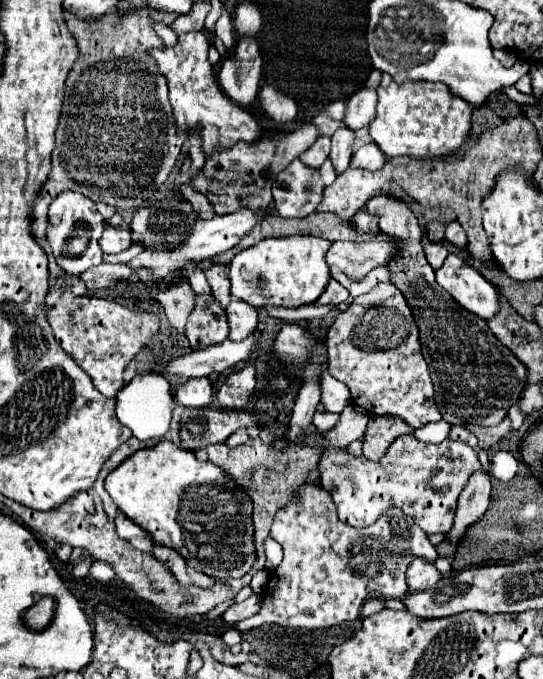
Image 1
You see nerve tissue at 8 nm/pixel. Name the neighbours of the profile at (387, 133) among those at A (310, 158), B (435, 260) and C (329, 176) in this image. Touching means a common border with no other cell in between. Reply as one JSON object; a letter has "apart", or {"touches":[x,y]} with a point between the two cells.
{"A":"apart","B":"apart","C":"apart"}

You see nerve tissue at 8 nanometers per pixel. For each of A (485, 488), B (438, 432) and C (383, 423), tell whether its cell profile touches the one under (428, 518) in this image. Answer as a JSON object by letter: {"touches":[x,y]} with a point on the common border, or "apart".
{"A":{"touches":[458,501]},"B":{"touches":[428,442]},"C":{"touches":[387,448]}}

